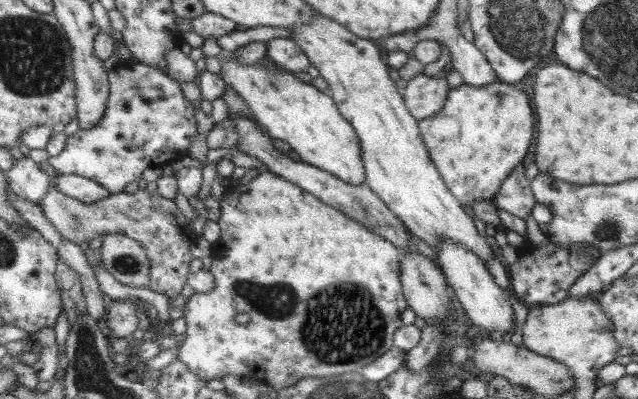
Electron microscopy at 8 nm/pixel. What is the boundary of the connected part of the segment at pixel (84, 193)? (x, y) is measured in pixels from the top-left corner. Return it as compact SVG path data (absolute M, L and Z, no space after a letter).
M63 174L53 179L53 184L59 186L62 192L81 201L97 202L113 195L112 190L100 182L78 175Z

